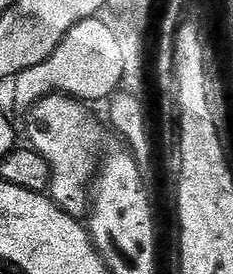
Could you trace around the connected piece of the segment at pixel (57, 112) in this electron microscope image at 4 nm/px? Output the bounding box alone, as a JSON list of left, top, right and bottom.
[24,93,101,217]

